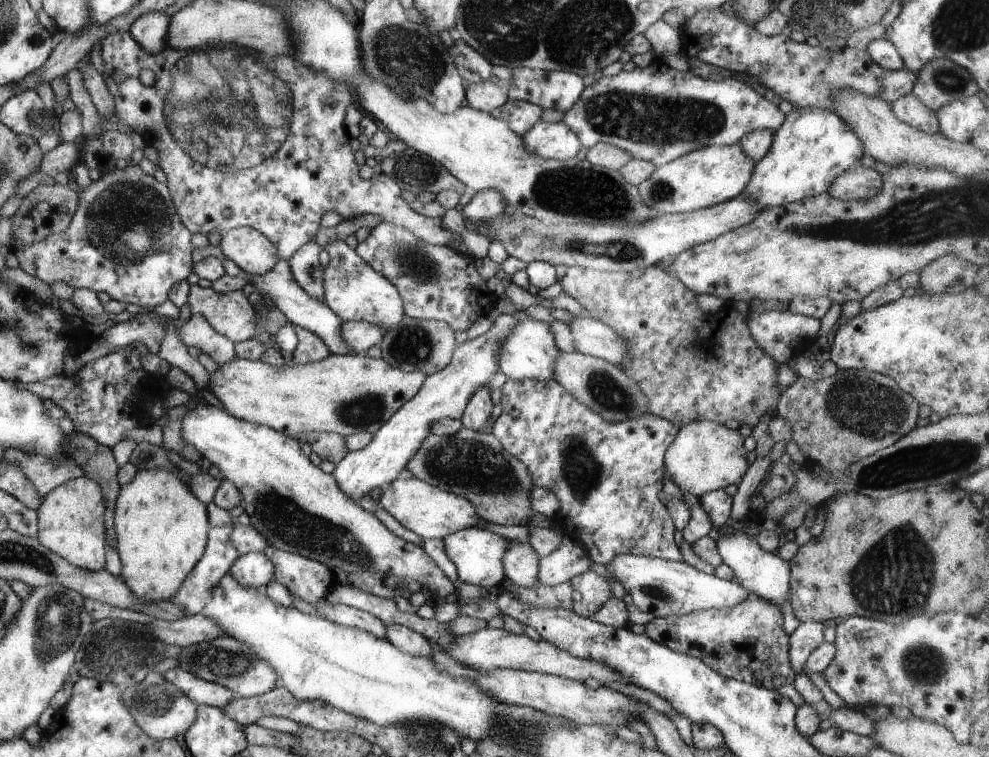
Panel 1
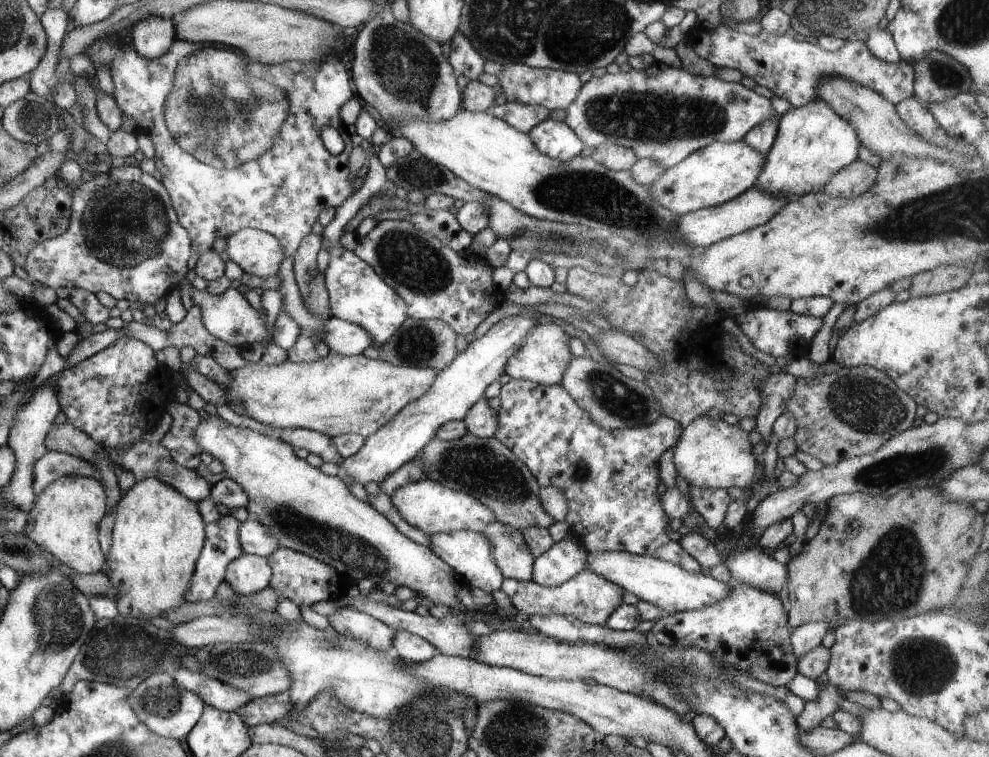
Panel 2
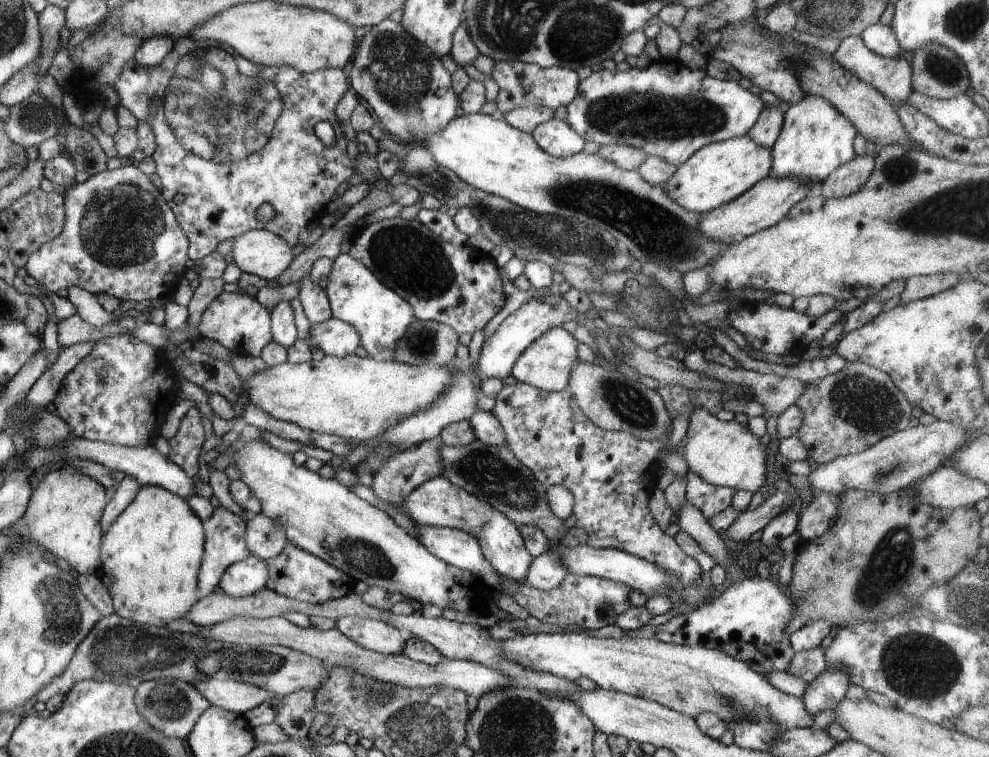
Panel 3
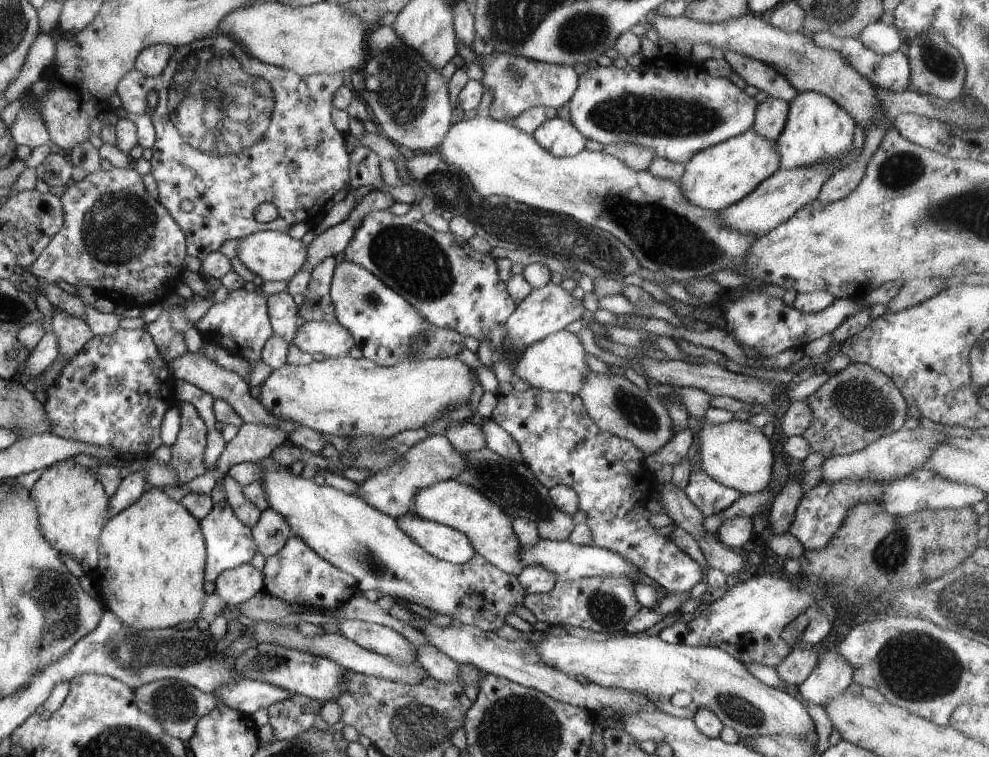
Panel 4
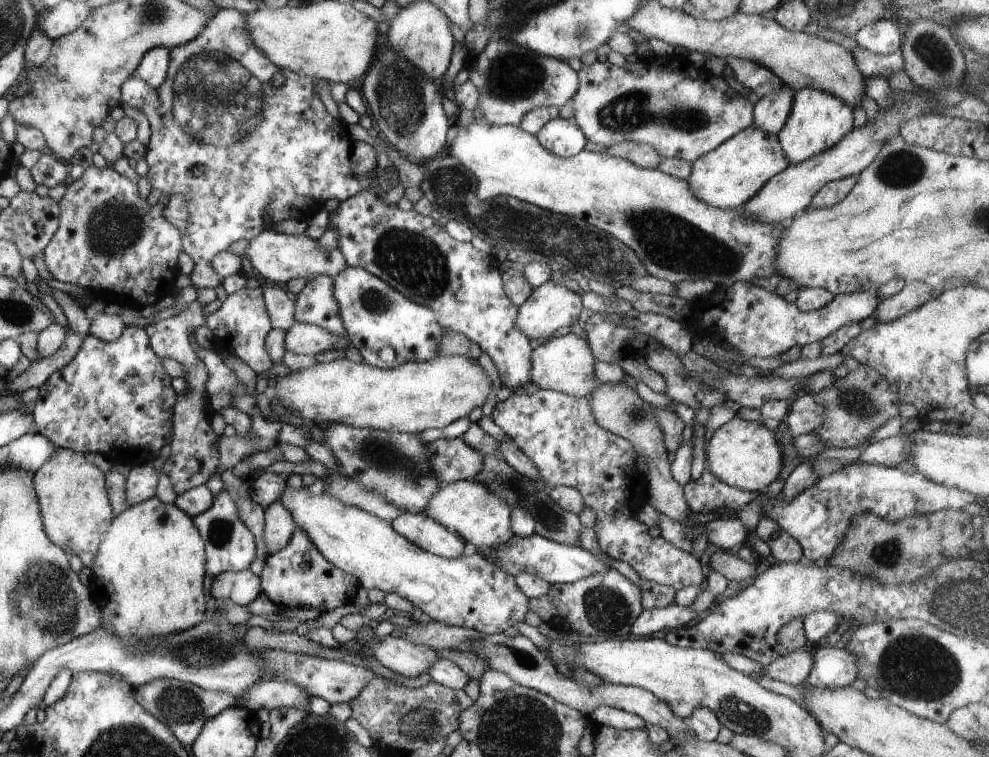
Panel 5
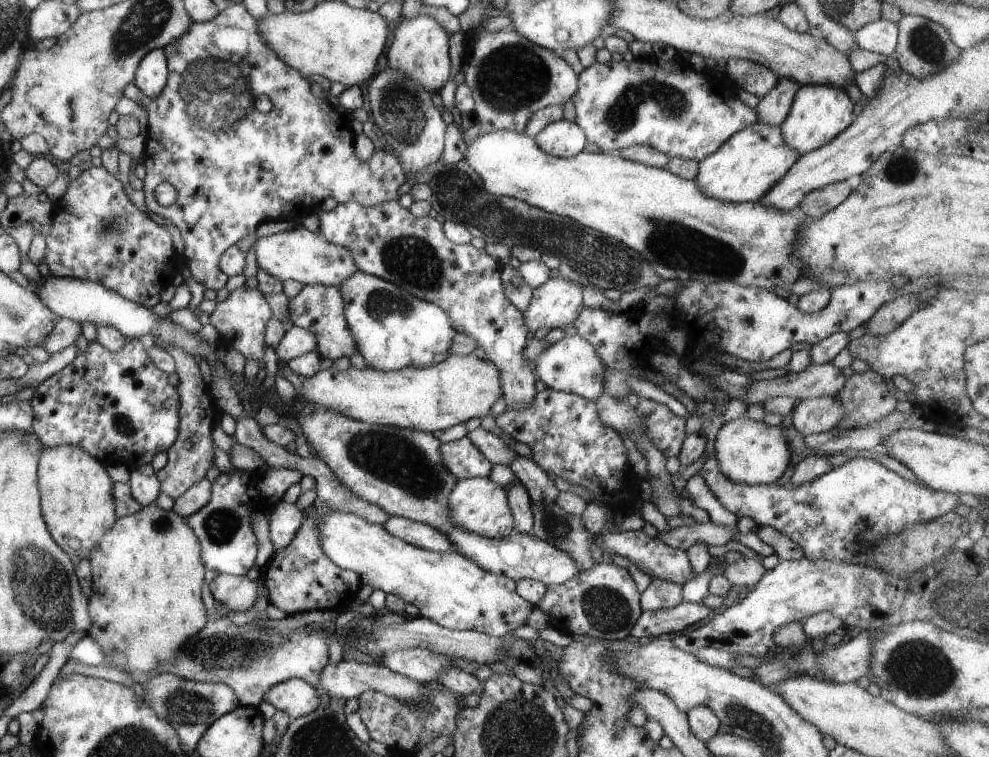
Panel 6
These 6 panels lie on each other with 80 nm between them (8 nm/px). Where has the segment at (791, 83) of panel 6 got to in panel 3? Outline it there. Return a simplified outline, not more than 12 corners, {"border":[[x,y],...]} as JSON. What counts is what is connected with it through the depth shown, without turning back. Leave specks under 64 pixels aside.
{"border":[[780,105],[759,112],[747,132],[759,145],[771,149],[784,122]]}

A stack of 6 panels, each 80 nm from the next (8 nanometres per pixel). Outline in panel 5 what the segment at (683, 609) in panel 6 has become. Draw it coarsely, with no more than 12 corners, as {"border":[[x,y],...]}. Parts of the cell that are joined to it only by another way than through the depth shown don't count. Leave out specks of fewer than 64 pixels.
{"border":[[676,604],[643,609],[630,635],[663,635],[686,626],[699,614]]}

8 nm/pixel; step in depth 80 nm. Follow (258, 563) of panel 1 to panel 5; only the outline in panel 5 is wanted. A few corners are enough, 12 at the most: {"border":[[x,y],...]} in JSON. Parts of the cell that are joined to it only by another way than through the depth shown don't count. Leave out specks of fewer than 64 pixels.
{"border":[[250,570],[214,577],[210,594],[221,605],[246,607],[260,591]]}

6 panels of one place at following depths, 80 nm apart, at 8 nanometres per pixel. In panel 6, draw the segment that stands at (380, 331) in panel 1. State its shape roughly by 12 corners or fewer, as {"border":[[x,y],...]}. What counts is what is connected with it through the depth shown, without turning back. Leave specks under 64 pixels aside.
{"border":[[294,325],[275,348],[277,358],[290,359],[314,351],[314,333]]}

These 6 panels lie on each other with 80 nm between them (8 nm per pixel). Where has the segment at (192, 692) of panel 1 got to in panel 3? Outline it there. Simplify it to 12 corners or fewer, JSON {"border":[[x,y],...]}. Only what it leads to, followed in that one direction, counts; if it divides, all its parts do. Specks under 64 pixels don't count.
{"border":[[221,675],[190,684],[212,705],[239,716],[278,698]]}

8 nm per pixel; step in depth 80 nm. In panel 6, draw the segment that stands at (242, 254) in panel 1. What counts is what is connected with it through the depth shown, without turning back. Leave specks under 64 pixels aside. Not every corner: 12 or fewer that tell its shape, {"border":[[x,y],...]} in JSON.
{"border":[[301,223],[259,237],[257,266],[282,282],[339,287],[350,250]]}

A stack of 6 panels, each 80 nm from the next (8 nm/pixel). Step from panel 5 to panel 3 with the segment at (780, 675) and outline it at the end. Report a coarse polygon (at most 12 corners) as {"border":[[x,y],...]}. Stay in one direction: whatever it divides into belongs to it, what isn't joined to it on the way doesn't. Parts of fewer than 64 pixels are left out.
{"border":[[821,647],[795,652],[785,670],[805,683],[827,667]]}

